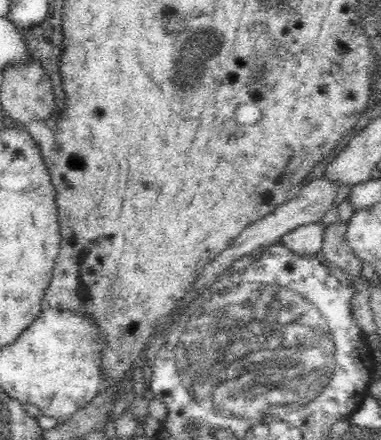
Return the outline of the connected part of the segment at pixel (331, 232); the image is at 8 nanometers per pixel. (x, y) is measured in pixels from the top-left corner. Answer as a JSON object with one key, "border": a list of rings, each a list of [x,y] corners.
{"border":[[[332,221],[323,226],[323,242],[321,253],[324,253],[324,259],[335,266],[338,266],[349,275],[355,277],[355,280],[361,274],[360,259],[352,251],[345,238],[347,223]]]}

